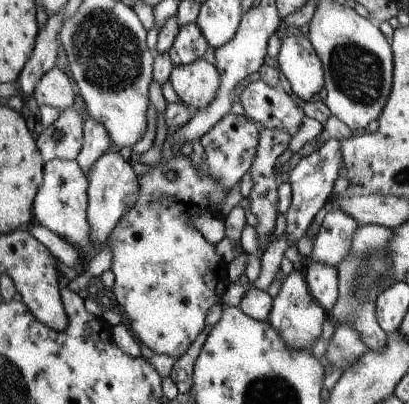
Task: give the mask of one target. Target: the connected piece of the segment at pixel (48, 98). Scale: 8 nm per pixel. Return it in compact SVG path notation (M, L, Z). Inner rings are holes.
M52 66L34 83L31 100L33 106L50 105L55 109L64 110L71 108L75 94L67 75Z

